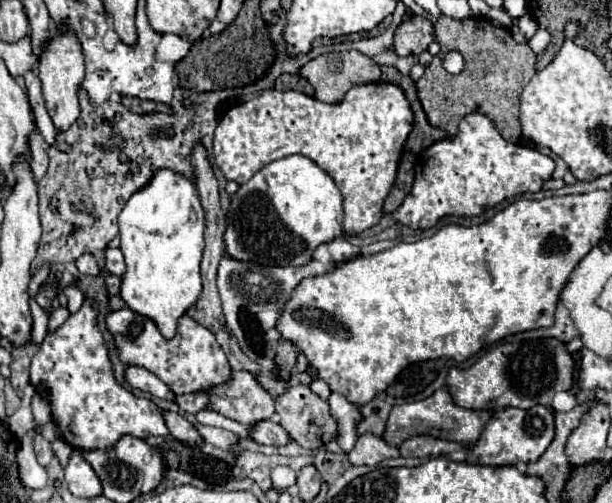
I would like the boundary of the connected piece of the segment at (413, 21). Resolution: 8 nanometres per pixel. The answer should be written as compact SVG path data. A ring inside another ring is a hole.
M409 17L395 29L393 37L393 51L401 57L405 55L419 55L427 51L429 43L435 39L433 23L423 17Z

